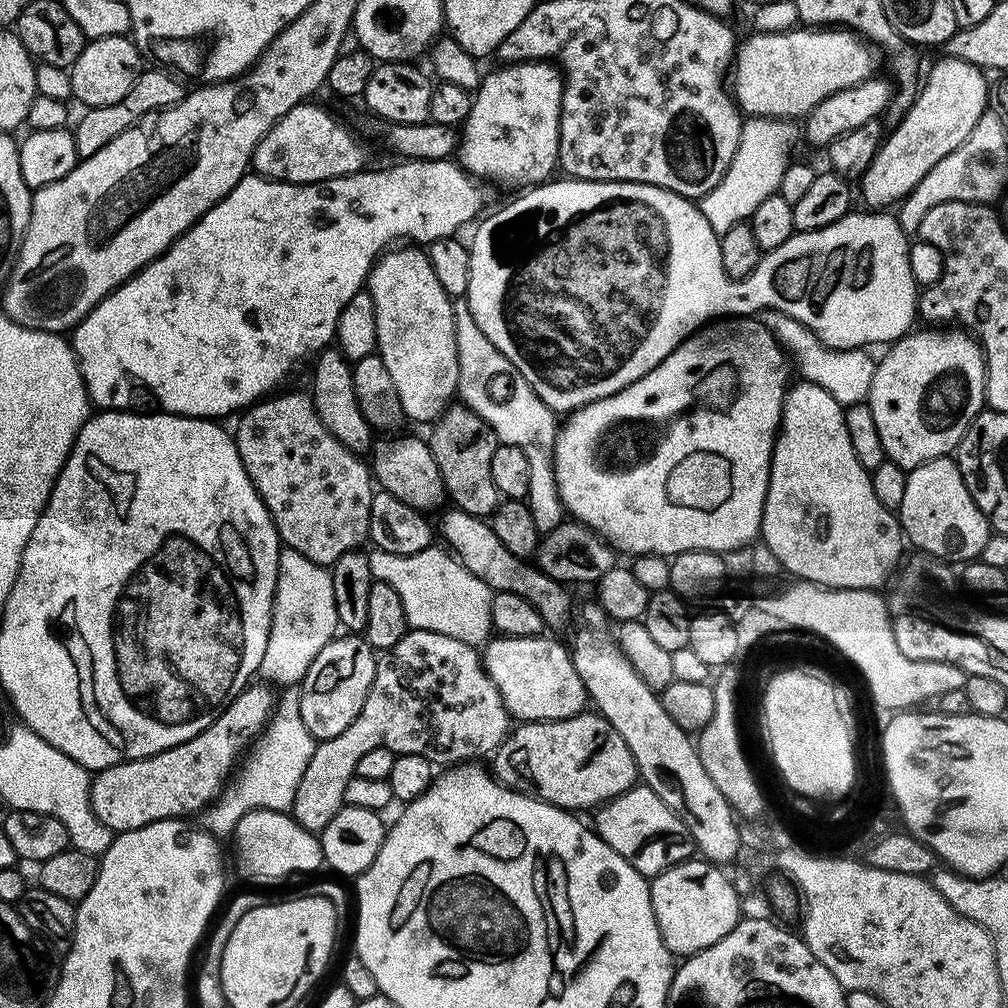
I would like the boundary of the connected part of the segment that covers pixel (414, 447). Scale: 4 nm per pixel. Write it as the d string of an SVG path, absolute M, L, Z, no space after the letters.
M404 436L396 441L377 439L371 449L371 456L370 471L375 483L383 491L394 494L412 508L421 510L436 508L440 503L445 503L444 479L427 439L419 440L416 436Z

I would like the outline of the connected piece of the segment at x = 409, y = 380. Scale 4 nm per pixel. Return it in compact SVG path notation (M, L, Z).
M396 250L385 251L377 259L366 281L366 290L372 296L376 311L376 347L386 370L390 370L390 378L396 387L403 415L432 422L449 407L448 399L457 395L460 382L462 357L456 349L456 320L452 317L453 301L445 292L442 282L438 282L438 274L427 251L392 251Z

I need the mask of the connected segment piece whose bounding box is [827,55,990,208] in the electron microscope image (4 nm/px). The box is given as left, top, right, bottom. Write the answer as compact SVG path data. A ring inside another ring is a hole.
M950 55L942 56L931 68L925 84L923 81L908 112L897 123L902 127L898 134L890 132L882 142L877 136L853 136L847 132L827 149L831 167L848 174L848 171L862 167L881 147L862 178L864 198L872 208L886 208L888 204L903 201L933 166L970 136L978 119L988 110L990 84L988 88L985 76L985 71L974 63Z

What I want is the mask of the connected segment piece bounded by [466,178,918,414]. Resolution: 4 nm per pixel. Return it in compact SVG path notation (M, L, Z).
M549 179L521 191L517 200L510 201L493 216L479 221L480 229L477 230L476 237L470 240L472 273L466 301L468 300L468 312L472 315L473 322L480 327L481 334L501 352L499 355L503 359L512 363L513 369L522 375L523 380L530 382L534 394L538 394L538 398L542 398L542 402L546 402L546 406L557 414L571 414L590 402L613 396L623 388L628 388L638 378L654 370L654 366L661 364L679 344L684 343L689 334L704 326L699 324L706 323L715 314L716 308L728 308L731 304L736 304L737 317L740 318L752 318L757 315L755 312L773 308L781 317L804 324L825 346L839 349L867 349L870 346L868 344L880 343L884 343L884 346L891 345L913 327L912 319L917 319L918 285L910 270L910 240L901 228L899 219L895 215L887 216L887 211L852 210L830 226L822 226L809 232L795 231L790 238L786 238L786 242L782 242L782 246L767 249L750 275L742 280L734 280L724 273L720 237L689 197L680 196L665 188L656 188L652 184L631 184L625 180L556 179Z

